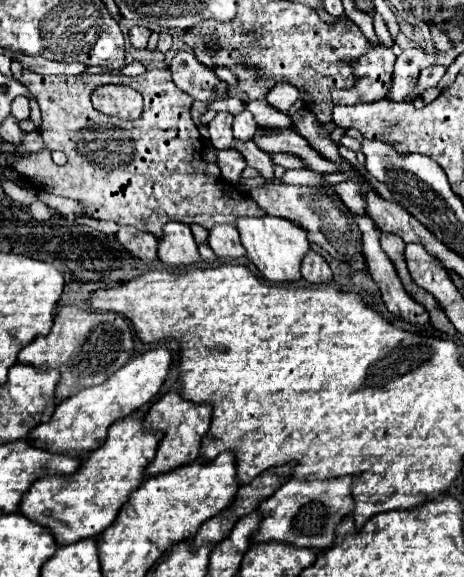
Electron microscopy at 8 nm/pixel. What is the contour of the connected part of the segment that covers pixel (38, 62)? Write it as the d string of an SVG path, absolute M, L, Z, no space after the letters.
M18 54L16 60L22 64L22 68L36 72L36 74L68 74L68 76L78 76L82 70L86 70L84 64L62 64L62 62L52 62L52 60L44 60L42 56L26 56L26 54Z

